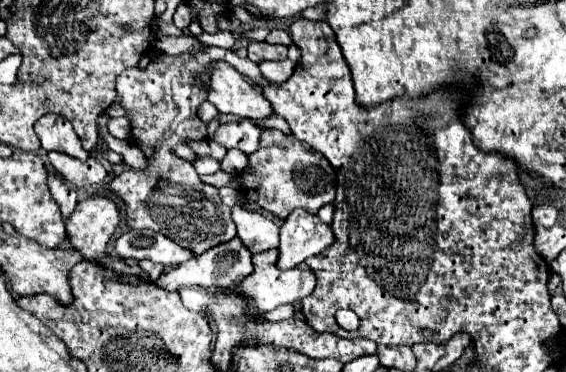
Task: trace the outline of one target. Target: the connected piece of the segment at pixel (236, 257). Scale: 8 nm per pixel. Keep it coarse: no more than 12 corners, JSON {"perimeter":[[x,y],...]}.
{"perimeter":[[240,239],[204,251],[154,283],[226,289],[252,273]]}

